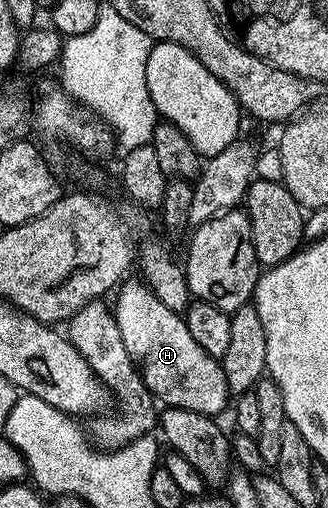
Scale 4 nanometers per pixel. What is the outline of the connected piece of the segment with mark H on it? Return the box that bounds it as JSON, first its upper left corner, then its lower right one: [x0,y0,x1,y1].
[114,286,230,416]

